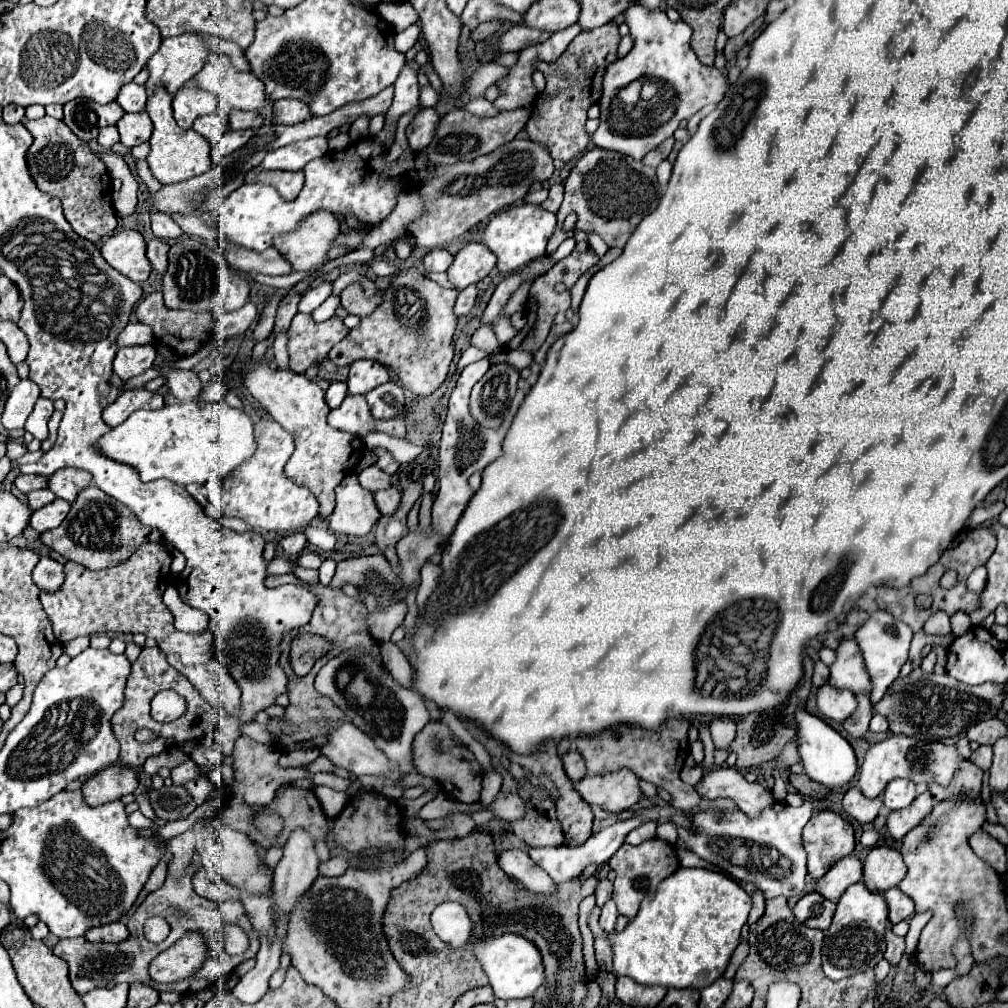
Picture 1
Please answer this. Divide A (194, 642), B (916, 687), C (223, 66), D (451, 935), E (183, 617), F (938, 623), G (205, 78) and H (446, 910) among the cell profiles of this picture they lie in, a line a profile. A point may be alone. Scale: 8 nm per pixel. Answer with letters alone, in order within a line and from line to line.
A
B
C G
D H
E
F

